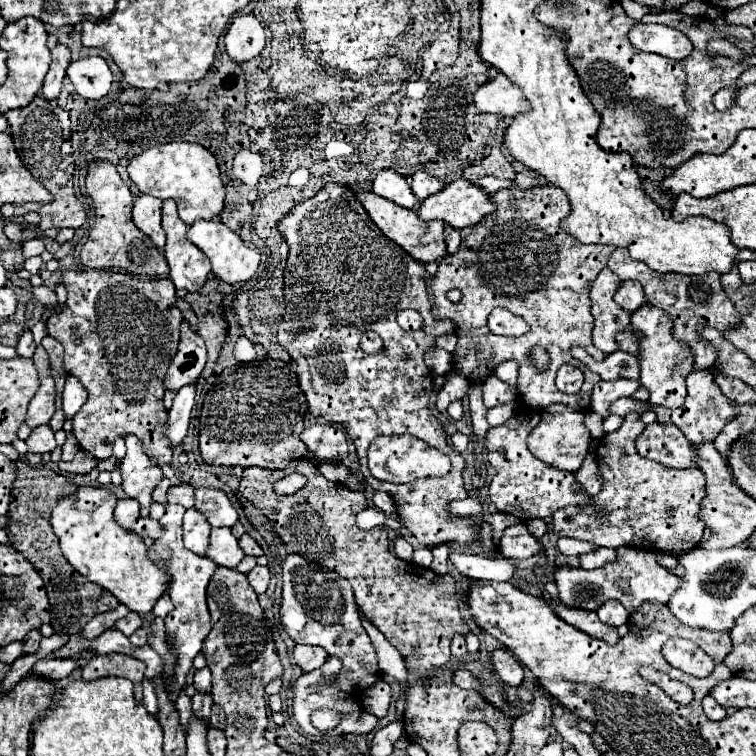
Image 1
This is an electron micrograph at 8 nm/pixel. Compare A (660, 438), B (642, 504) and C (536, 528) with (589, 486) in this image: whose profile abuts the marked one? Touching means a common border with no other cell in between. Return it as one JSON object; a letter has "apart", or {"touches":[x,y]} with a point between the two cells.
{"A":"apart","B":{"touches":[598,472]},"C":"apart"}

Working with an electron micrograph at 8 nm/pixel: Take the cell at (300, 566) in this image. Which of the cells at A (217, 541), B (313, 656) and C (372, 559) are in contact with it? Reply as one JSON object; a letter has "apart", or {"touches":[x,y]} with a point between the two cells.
{"A":"apart","B":{"touches":[314,645]},"C":{"touches":[331,570]}}

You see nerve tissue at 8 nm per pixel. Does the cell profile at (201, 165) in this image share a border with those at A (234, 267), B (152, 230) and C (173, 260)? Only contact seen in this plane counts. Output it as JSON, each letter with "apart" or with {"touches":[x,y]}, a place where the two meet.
{"A":{"touches":[199,219]},"B":{"touches":[152,196]},"C":{"touches":[176,210]}}

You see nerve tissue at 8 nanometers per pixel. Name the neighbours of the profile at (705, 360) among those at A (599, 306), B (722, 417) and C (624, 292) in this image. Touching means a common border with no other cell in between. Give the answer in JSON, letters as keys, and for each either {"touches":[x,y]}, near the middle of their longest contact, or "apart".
{"A":{"touches":[614,272]},"B":{"touches":[701,368]},"C":{"touches":[638,283]}}

